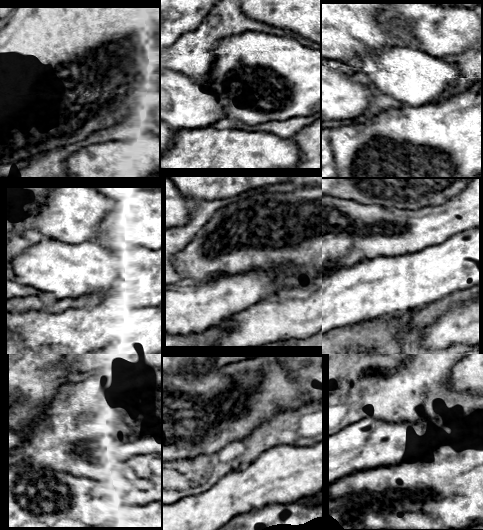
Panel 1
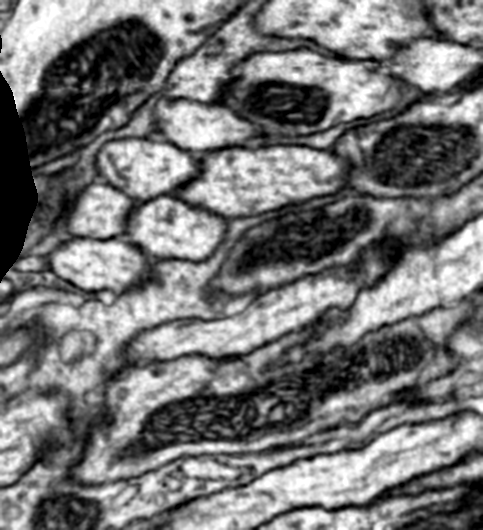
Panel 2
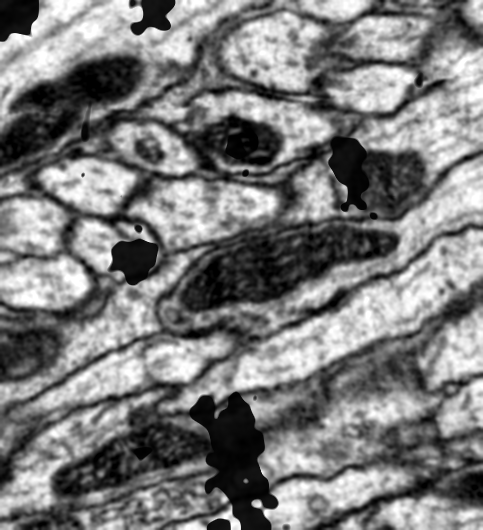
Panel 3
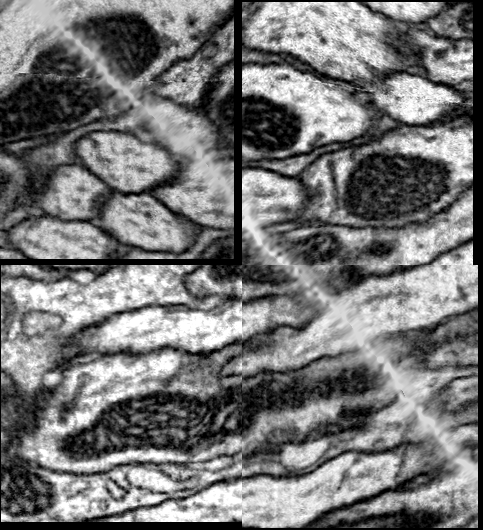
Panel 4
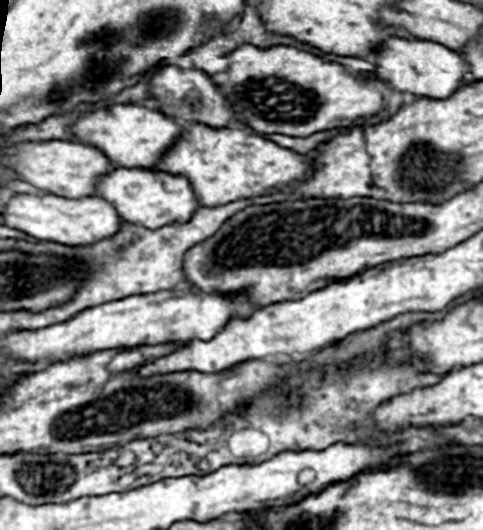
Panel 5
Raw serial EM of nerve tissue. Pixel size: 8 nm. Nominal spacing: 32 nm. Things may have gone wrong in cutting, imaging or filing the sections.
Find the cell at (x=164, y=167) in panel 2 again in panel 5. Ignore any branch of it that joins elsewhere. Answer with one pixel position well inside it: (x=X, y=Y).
(x=134, y=137)

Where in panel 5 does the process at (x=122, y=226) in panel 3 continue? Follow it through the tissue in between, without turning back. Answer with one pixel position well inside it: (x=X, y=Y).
(x=156, y=199)

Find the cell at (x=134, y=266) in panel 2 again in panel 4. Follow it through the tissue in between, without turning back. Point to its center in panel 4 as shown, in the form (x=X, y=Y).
(x=80, y=246)

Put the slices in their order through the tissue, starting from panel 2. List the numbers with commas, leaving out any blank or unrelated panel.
2, 4, 1, 3, 5

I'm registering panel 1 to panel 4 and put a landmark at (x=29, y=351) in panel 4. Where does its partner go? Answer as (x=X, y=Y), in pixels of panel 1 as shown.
(x=47, y=367)

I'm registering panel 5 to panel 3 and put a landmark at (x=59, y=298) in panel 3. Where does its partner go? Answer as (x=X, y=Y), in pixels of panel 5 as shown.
(x=83, y=235)

